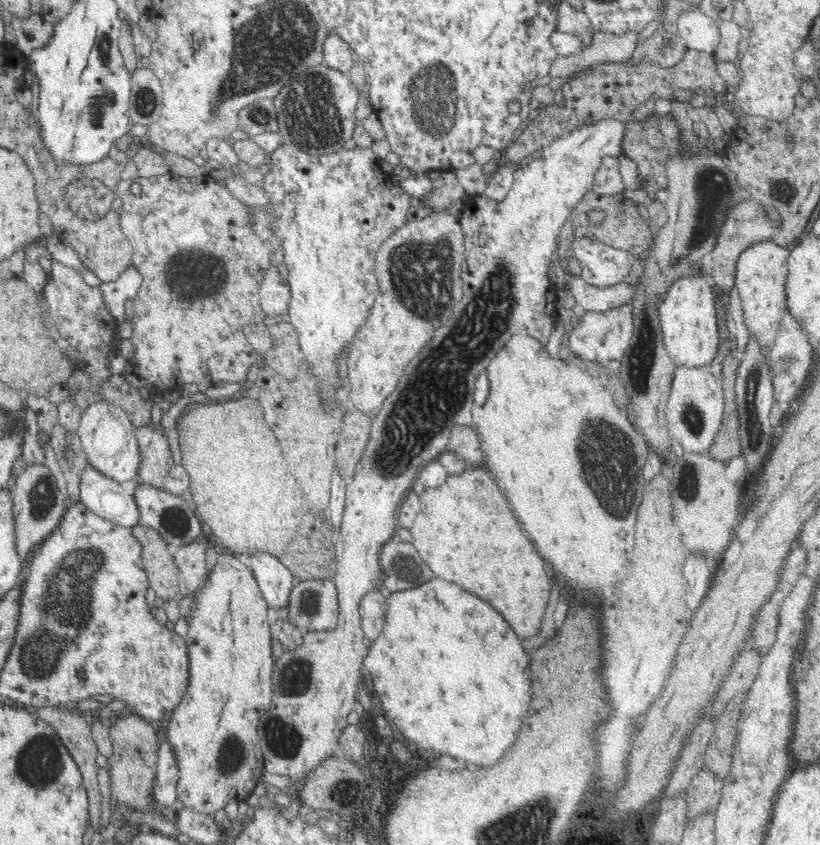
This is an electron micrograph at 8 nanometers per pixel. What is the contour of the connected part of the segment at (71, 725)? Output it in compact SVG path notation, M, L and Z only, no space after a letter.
M68 706L38 708L36 715L47 722L60 737L62 744L72 755L83 776L88 797L100 794L98 768L102 764L103 751L92 737L87 716Z

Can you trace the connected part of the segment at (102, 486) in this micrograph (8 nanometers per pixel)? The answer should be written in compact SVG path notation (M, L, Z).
M88 464L81 474L80 502L84 503L92 512L126 529L140 523L140 517L138 517L140 516L140 509L138 509L138 503L134 499L134 481L119 483L100 474L99 471L92 468L92 465Z

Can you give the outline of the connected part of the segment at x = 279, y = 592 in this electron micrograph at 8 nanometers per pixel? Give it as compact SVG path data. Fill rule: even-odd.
M256 552L244 558L244 563L257 580L270 611L289 606L289 598L296 580L278 558L266 552Z

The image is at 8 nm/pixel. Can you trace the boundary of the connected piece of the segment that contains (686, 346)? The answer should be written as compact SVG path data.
M697 271L674 280L658 300L658 316L665 350L676 366L709 367L721 344L712 281Z

